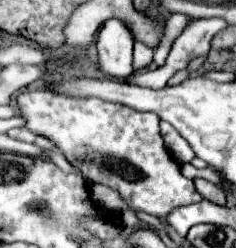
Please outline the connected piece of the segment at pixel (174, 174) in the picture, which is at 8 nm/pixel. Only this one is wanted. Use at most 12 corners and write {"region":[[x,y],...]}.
{"region":[[38,90],[16,102],[88,182],[164,218],[202,200],[160,118]]}

